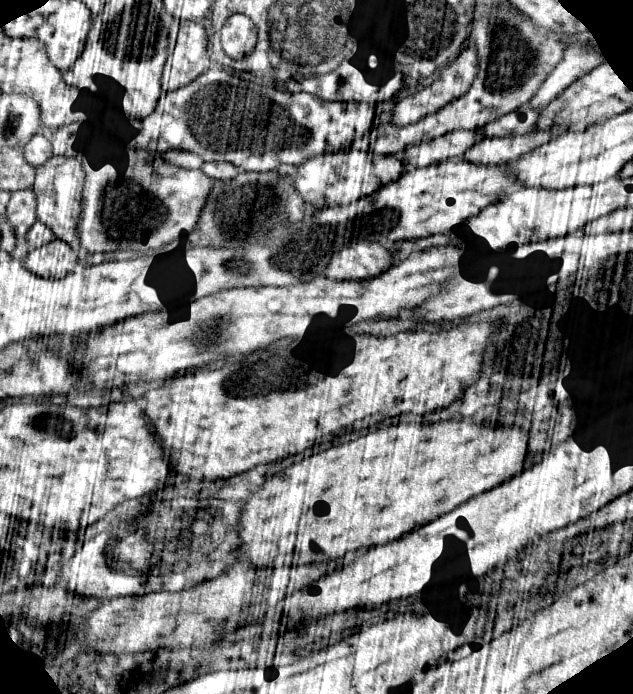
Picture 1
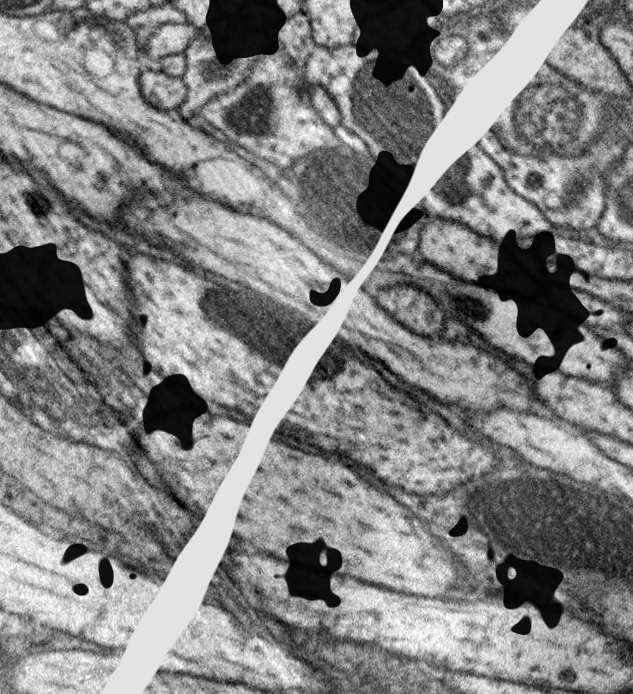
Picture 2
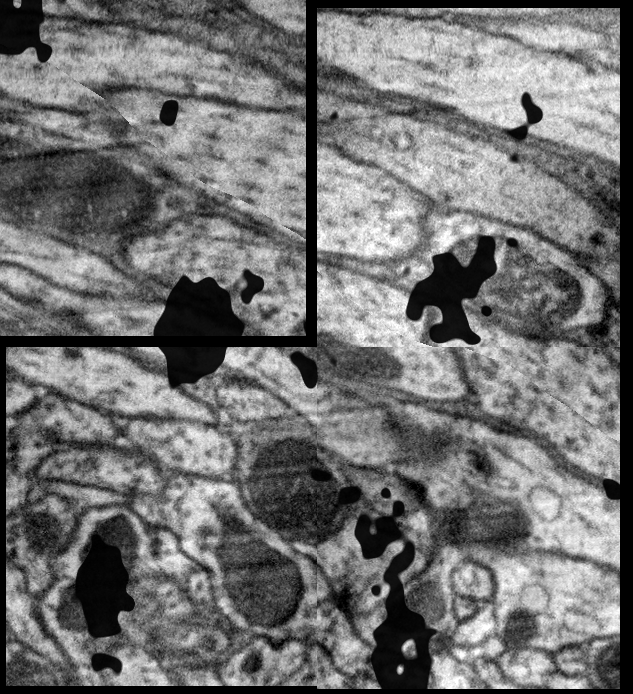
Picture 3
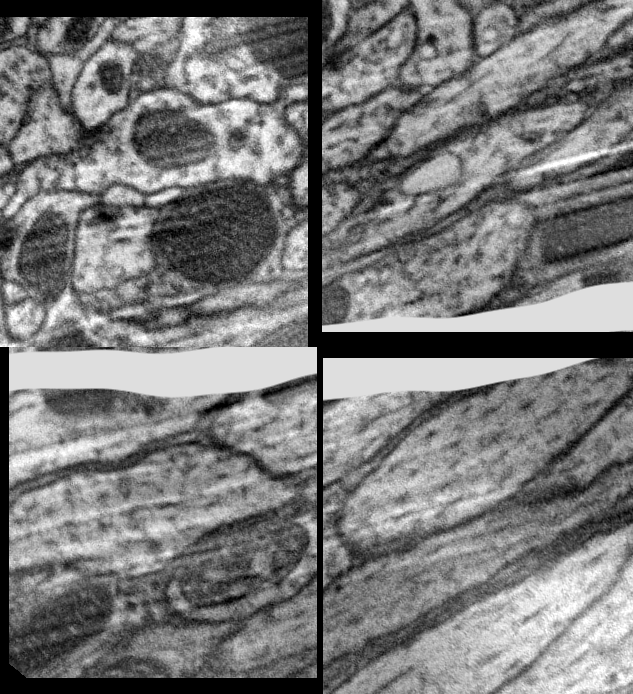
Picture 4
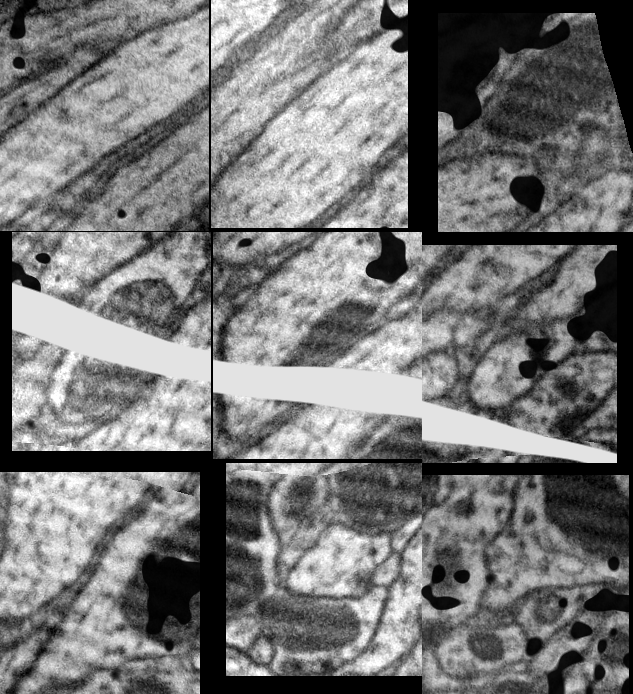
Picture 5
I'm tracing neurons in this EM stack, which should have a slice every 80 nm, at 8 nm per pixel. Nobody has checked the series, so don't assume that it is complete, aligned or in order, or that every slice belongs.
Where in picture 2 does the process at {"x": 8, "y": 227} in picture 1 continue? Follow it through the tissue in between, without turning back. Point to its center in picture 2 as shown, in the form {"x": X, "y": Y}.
{"x": 144, "y": 23}

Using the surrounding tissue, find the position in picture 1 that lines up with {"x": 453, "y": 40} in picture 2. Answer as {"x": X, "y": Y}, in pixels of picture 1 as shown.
{"x": 233, "y": 25}

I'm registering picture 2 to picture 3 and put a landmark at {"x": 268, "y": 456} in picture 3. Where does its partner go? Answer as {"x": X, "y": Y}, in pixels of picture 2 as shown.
{"x": 396, "y": 246}

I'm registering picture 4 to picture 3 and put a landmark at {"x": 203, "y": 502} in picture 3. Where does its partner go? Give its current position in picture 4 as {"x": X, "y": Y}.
{"x": 268, "y": 149}

